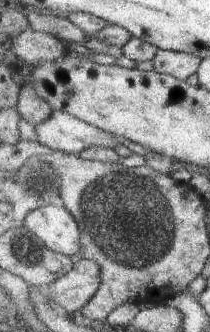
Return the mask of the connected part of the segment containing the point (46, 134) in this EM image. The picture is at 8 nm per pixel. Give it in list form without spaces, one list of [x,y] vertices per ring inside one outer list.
[[[54,110],[36,130],[39,143],[70,155],[76,155],[82,147],[113,148],[118,144],[110,132],[87,124],[65,110]]]

